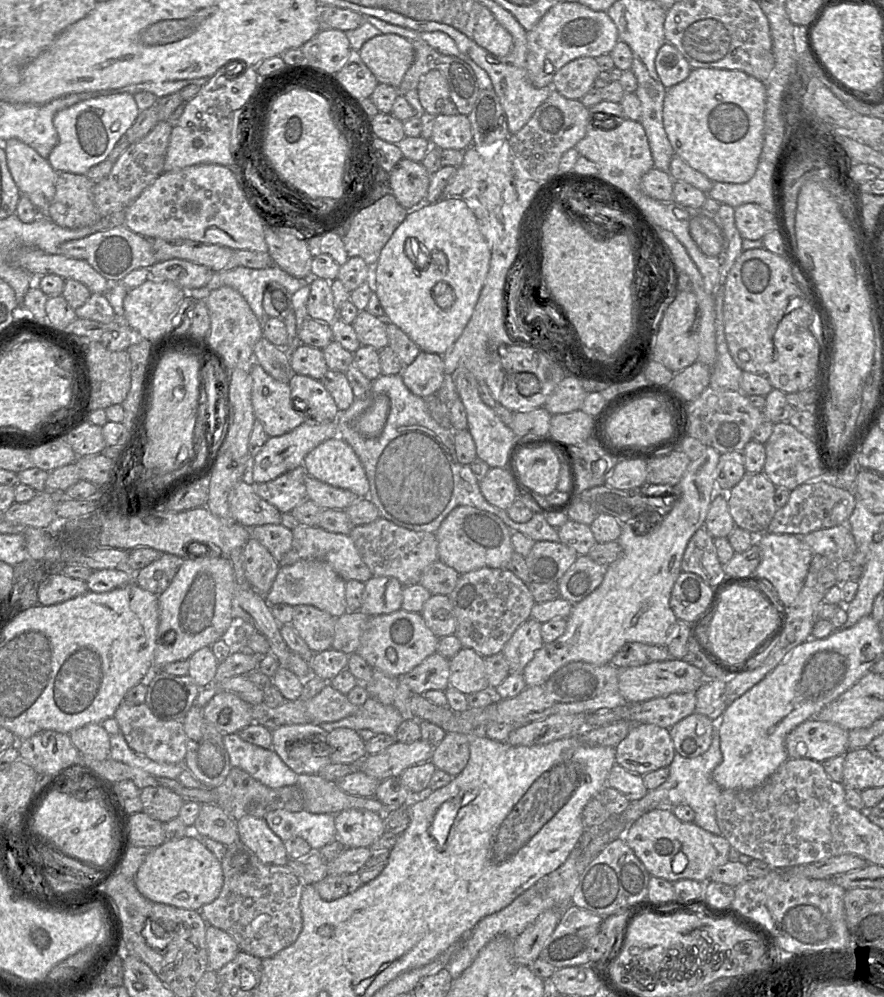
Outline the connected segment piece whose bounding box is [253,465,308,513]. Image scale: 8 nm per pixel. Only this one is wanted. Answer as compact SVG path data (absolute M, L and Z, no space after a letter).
M302 466L263 483L253 483L255 492L281 513L291 512L307 498L306 471Z

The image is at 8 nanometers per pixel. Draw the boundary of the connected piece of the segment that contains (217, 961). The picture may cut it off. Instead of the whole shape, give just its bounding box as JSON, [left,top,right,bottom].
[206,925,239,971]

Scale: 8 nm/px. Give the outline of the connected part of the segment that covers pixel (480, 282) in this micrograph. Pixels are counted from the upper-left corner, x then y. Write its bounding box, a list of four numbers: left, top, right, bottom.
[372,196,491,356]

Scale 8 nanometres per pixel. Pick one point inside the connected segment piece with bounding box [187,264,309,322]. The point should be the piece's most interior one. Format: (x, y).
(251, 283)

